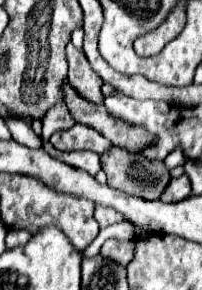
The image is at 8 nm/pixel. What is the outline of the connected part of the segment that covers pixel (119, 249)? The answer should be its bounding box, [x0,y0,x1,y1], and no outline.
[100,238,132,266]

